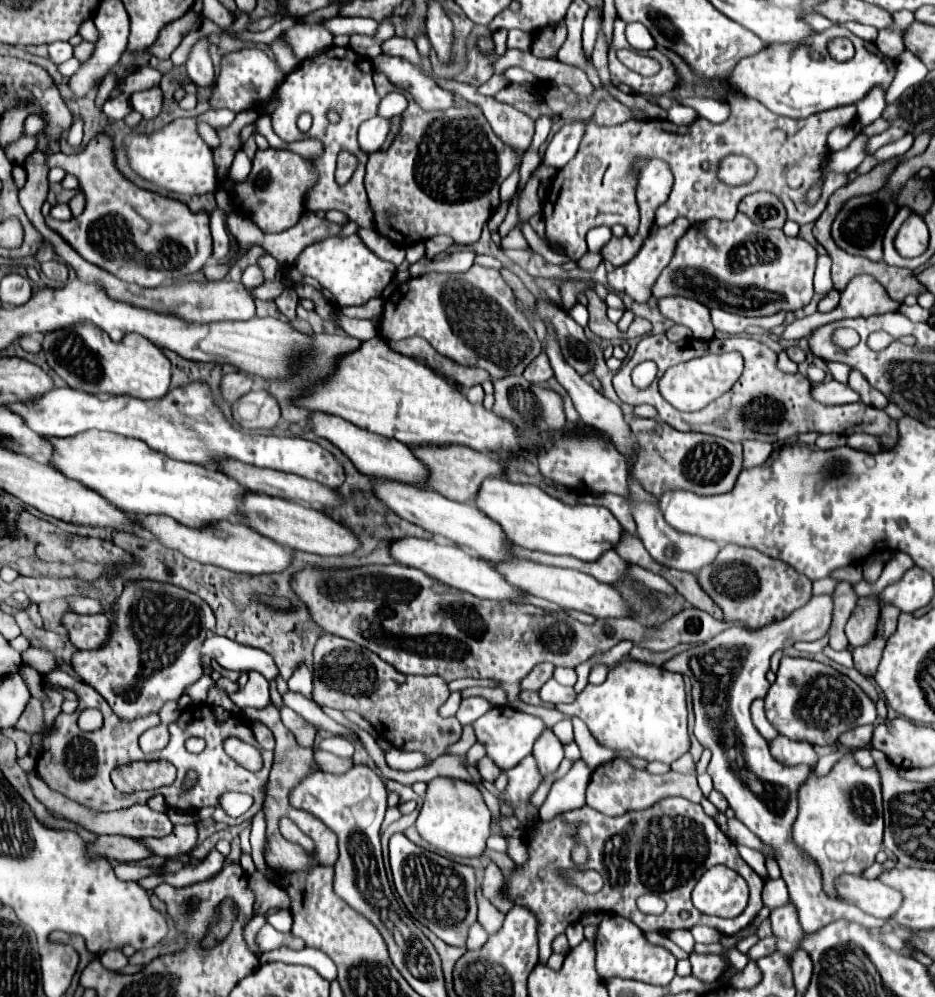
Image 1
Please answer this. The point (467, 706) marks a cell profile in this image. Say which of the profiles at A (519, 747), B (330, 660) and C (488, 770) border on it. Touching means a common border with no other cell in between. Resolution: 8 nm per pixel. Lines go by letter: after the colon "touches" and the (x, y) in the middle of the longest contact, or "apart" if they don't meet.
A: touches (483, 715)
B: touches (459, 720)
C: apart

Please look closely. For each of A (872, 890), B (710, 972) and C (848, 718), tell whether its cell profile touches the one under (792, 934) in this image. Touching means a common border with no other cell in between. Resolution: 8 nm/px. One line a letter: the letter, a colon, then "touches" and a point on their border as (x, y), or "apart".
A: apart
B: apart
C: apart

